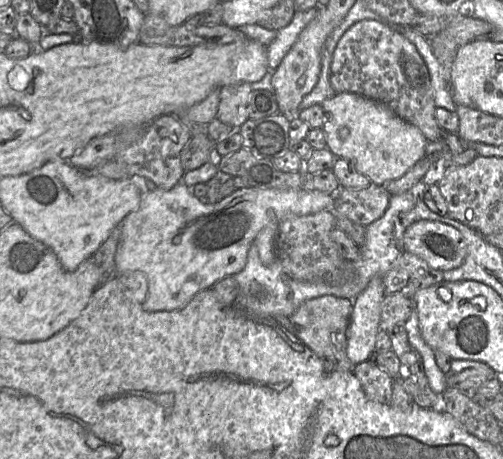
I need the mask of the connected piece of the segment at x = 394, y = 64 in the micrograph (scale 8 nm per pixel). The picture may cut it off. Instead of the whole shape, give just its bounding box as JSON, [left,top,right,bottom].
[330,21,444,142]

